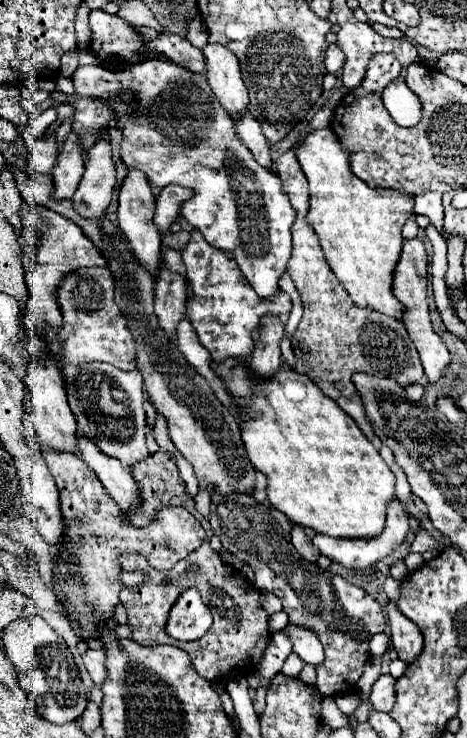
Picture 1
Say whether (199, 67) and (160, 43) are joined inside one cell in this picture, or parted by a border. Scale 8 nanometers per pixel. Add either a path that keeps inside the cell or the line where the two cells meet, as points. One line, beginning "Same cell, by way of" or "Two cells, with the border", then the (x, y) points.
Same cell, by way of (191, 64)

